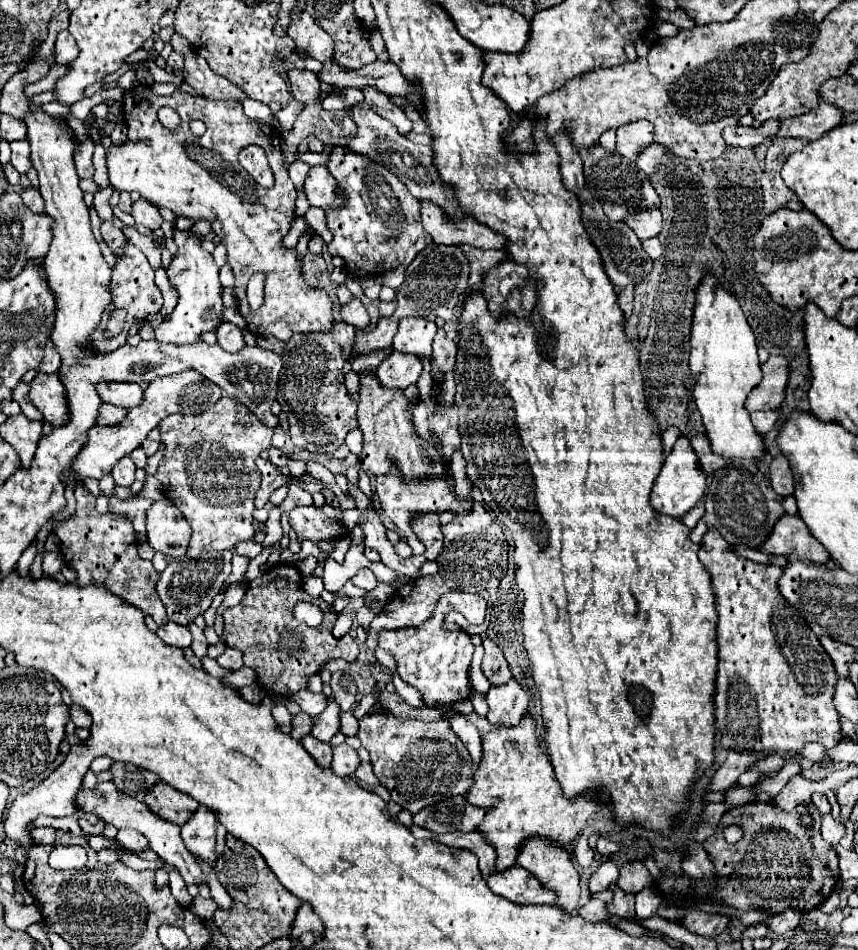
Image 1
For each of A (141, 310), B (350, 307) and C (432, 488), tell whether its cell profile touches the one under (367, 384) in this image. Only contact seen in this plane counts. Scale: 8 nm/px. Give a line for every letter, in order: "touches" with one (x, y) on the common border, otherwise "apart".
A: apart
B: apart
C: touches (409, 482)

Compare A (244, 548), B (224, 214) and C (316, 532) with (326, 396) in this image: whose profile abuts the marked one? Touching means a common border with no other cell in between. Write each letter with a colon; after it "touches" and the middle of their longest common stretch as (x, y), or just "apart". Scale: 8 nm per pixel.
A: apart
B: touches (312, 332)
C: apart

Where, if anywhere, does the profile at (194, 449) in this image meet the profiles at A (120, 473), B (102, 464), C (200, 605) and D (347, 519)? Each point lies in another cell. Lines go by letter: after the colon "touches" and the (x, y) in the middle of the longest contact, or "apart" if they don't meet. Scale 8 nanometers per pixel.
A: apart
B: touches (190, 414)
C: touches (209, 552)
D: apart

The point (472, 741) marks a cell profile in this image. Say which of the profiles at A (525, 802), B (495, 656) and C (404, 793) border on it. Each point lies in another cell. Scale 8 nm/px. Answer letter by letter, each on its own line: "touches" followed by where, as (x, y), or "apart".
A: touches (481, 754)
B: apart
C: touches (463, 745)

